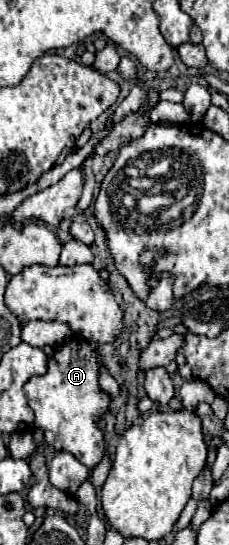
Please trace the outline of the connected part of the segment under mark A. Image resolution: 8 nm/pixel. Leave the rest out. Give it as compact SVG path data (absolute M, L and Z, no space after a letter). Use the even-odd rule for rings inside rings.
M70 336L48 356L46 374L32 376L32 380L24 384L30 408L36 414L34 426L44 432L44 442L48 446L62 444L64 452L74 454L88 468L94 468L106 452L104 432L98 428L98 420L108 412L110 396L102 392L98 384L100 368L102 358L98 350L88 340Z

